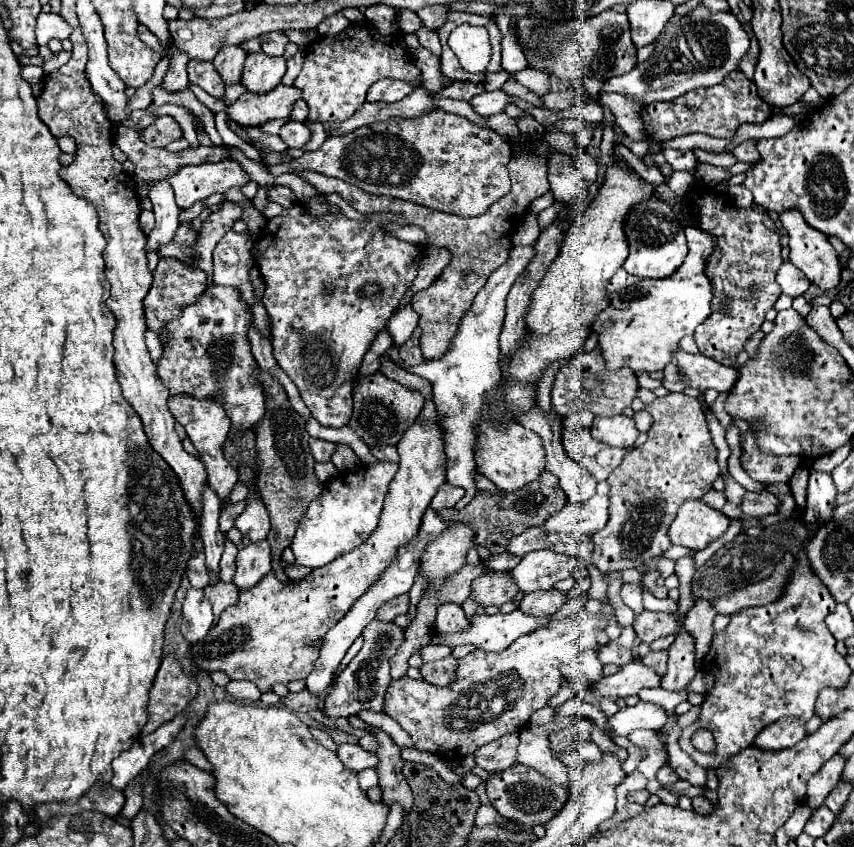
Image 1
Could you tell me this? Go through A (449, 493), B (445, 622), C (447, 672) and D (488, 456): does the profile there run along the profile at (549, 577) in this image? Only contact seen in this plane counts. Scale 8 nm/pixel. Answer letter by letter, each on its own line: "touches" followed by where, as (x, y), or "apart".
A: apart
B: apart
C: apart
D: apart

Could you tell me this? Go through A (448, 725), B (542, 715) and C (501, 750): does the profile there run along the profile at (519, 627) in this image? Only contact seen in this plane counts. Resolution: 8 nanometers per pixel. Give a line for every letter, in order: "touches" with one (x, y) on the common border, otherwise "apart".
A: touches (510, 644)
B: apart
C: apart

